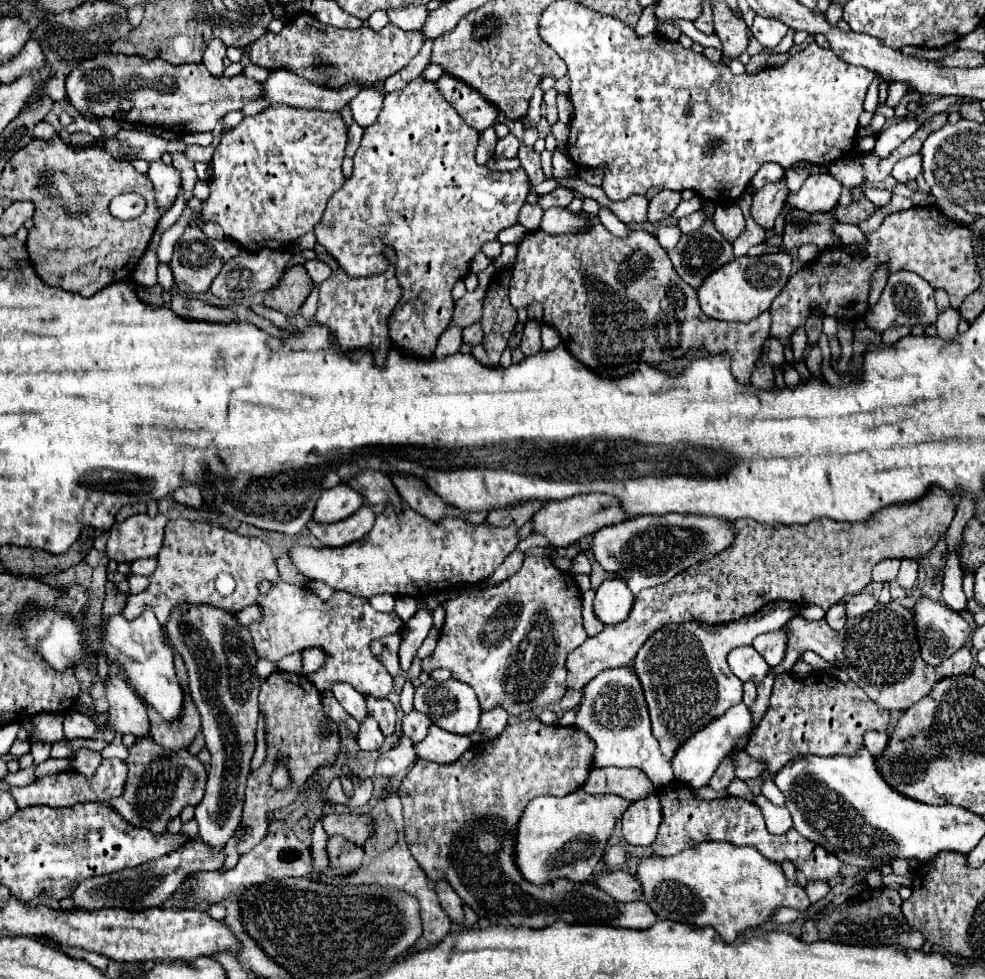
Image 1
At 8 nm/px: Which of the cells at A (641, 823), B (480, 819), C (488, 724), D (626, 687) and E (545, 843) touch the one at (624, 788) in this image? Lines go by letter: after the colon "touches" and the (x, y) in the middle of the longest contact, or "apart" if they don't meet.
A: touches (644, 797)
B: touches (587, 776)
C: apart
D: touches (633, 767)
E: touches (606, 794)

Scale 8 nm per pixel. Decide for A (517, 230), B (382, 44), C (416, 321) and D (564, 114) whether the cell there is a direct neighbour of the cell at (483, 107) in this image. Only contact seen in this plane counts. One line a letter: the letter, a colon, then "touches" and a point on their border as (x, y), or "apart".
A: apart
B: apart
C: touches (455, 109)
D: apart

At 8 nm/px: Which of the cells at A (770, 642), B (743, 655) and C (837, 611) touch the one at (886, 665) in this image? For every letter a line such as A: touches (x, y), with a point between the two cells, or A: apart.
A: touches (786, 649)
B: touches (766, 677)
C: touches (832, 627)

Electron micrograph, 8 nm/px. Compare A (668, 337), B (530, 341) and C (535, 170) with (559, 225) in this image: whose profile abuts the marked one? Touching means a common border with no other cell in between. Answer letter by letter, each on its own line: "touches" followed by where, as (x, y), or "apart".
A: touches (570, 231)
B: apart
C: apart

